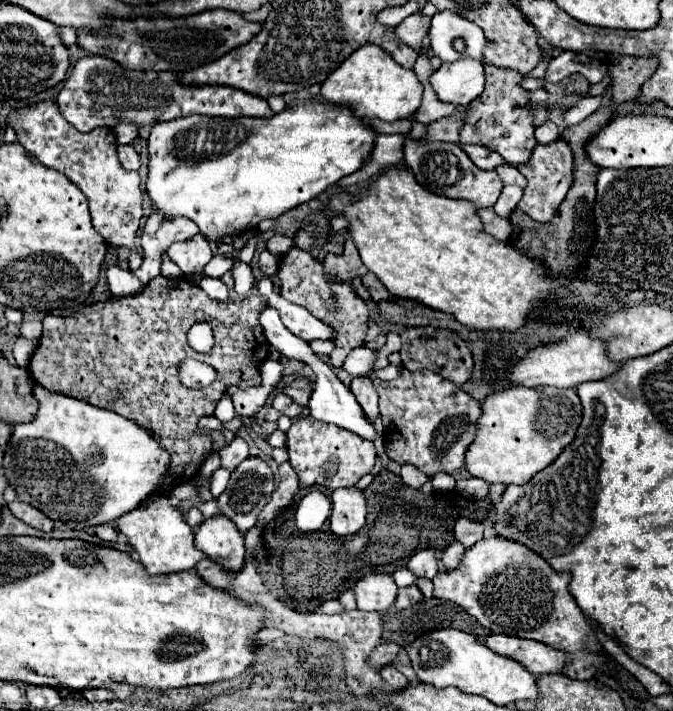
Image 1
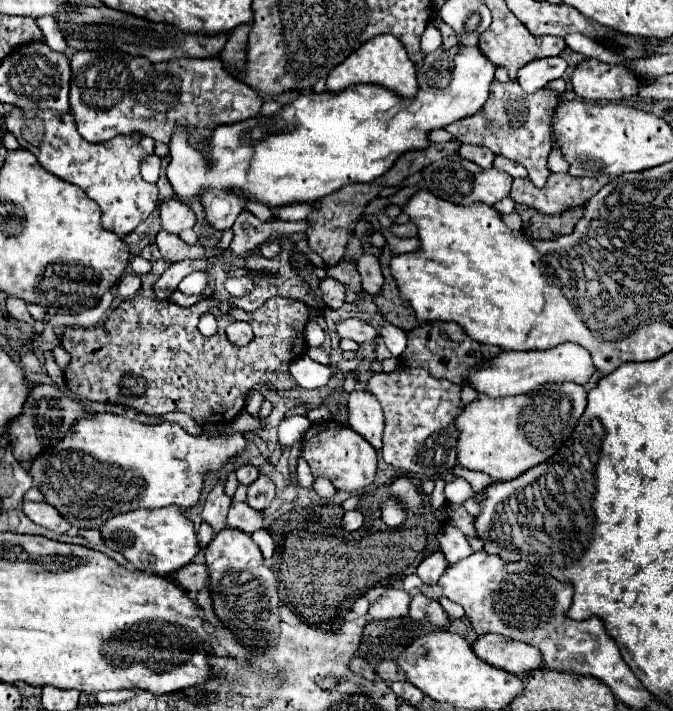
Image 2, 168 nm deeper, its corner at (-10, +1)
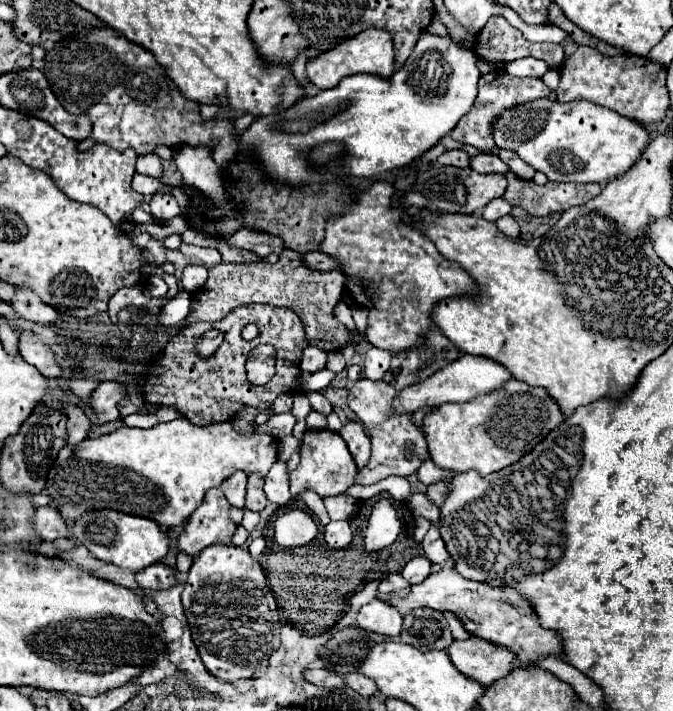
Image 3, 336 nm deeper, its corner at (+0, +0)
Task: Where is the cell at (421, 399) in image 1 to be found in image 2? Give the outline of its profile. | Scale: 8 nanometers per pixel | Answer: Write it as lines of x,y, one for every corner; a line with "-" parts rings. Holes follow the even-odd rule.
399,368
391,374
373,374
369,378
367,390
375,394
377,400
383,404
385,434
381,456
387,464
405,472
425,476
451,472
451,468
457,464
457,440
459,440
459,428
455,428
455,418
459,416
459,412
463,412
459,384
433,378
425,368

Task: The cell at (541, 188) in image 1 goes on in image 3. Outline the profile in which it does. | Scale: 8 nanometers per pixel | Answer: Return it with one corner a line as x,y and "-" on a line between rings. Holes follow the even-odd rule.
511,171
507,173
509,187
503,199
509,205
519,205
531,215
551,215
567,211
573,205
583,205
597,197
599,183
547,183
535,185
533,181
517,179

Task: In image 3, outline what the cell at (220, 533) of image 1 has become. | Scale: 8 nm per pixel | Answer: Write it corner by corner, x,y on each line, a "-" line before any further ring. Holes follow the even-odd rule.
213,545
201,551
189,569
189,579
185,583
181,603
203,665
219,679
233,683
239,679
255,677
261,669
269,665
271,653
279,649
279,639
273,639
273,629
281,629
275,597
267,589
267,579
261,565
249,555
249,551
241,547

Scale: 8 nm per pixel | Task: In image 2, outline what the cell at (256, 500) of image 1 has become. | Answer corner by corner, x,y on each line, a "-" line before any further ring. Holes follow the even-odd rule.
259,474
259,478
247,486
247,504
255,510
267,508
275,498
275,484
269,476

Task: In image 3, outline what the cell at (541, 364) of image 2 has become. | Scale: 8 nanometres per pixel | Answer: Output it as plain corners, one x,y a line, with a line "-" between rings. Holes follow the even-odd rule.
463,355
461,359
445,365
445,369
437,371
433,377
419,381
417,385
405,387
395,399
393,399
393,411
395,413
413,413
421,407
439,407
443,403
453,403
453,401
469,401
477,395
485,395
501,387
507,379
511,379
509,371
501,367
499,363
493,363
491,359
485,357
475,357
475,355

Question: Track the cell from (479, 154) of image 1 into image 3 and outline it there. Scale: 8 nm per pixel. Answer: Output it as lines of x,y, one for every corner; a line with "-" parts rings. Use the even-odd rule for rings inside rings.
453,149
445,151
443,155
437,157
439,165
453,165
453,167
469,167
469,155
463,149

